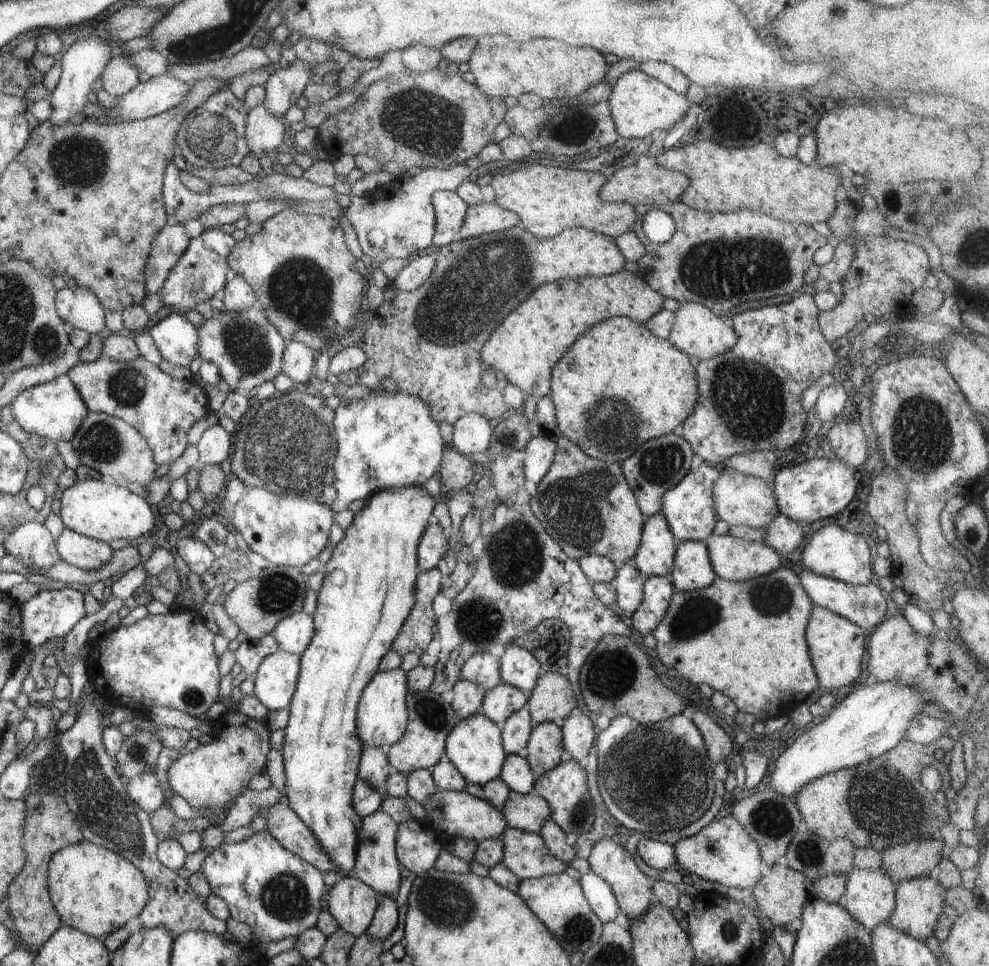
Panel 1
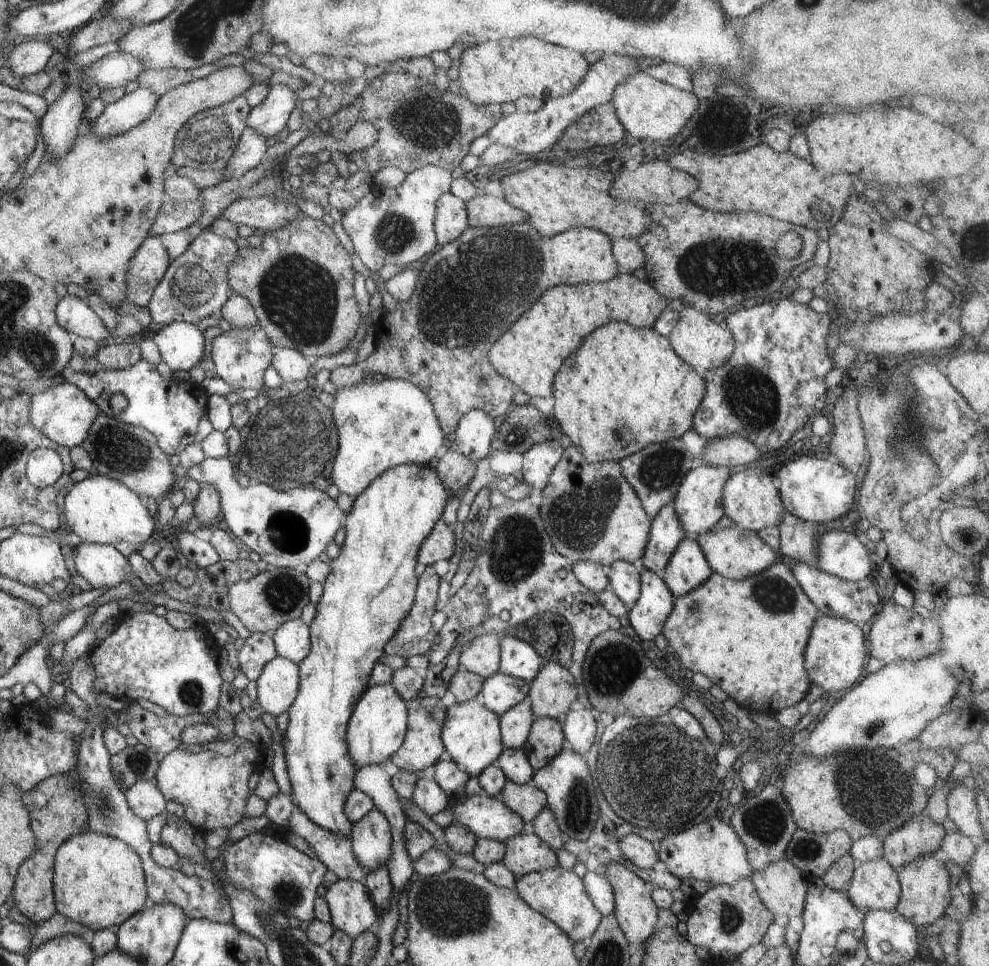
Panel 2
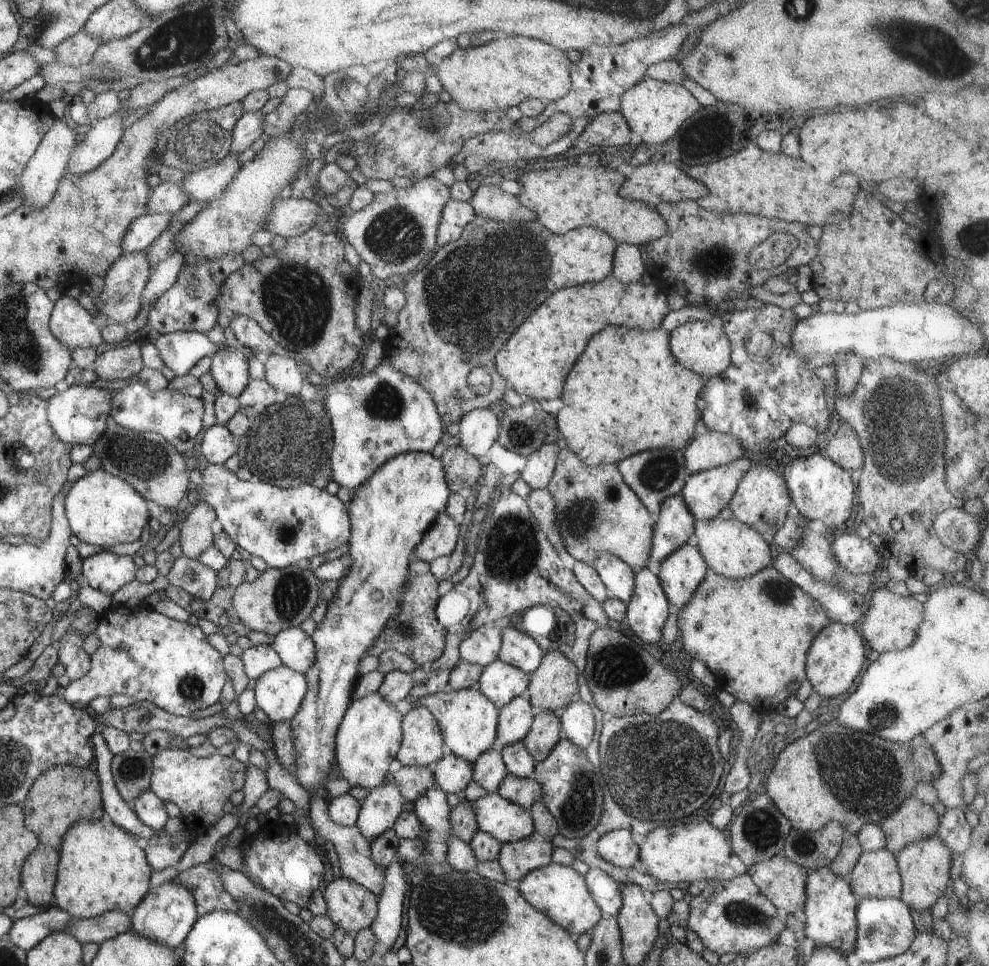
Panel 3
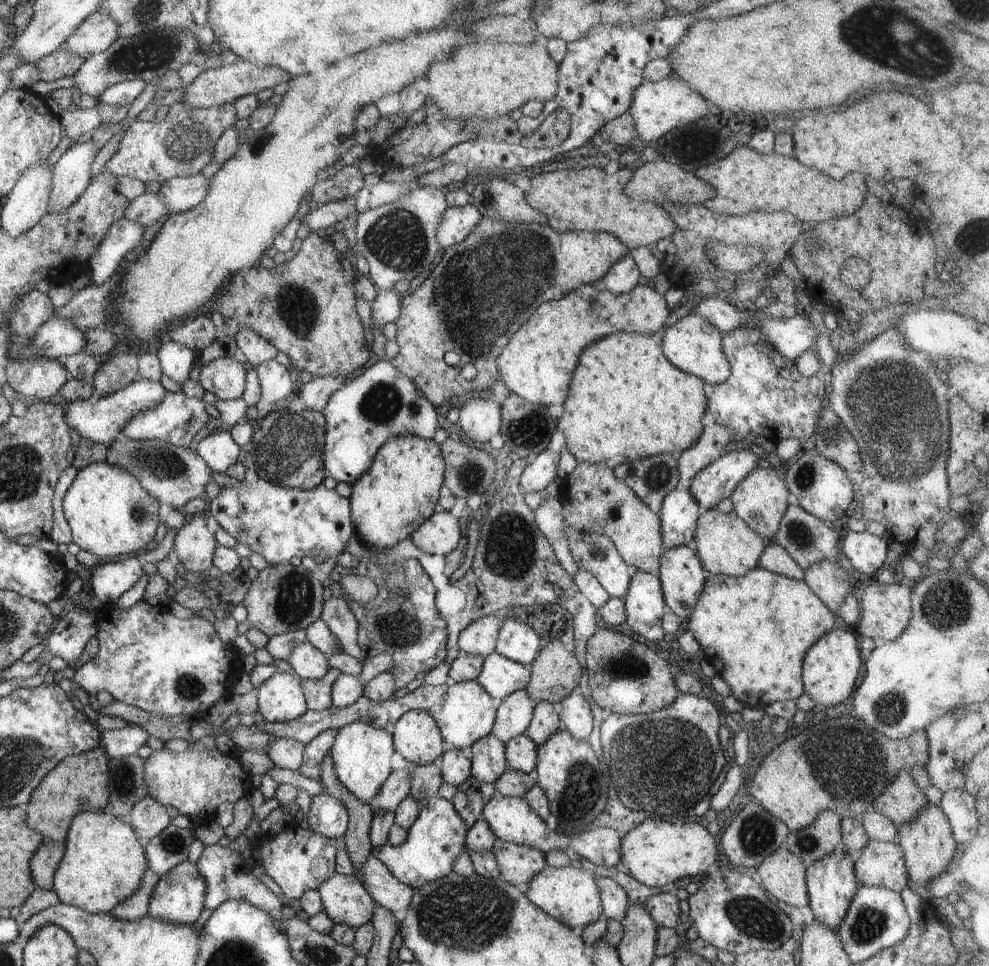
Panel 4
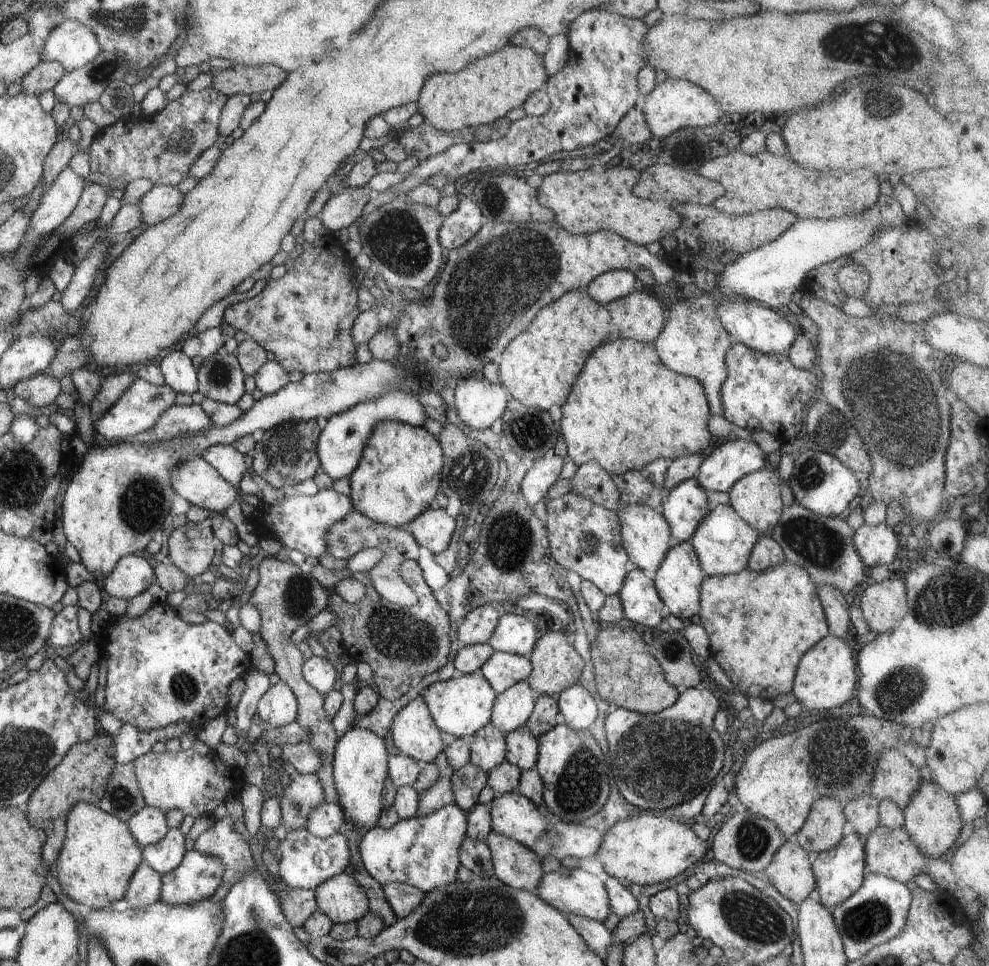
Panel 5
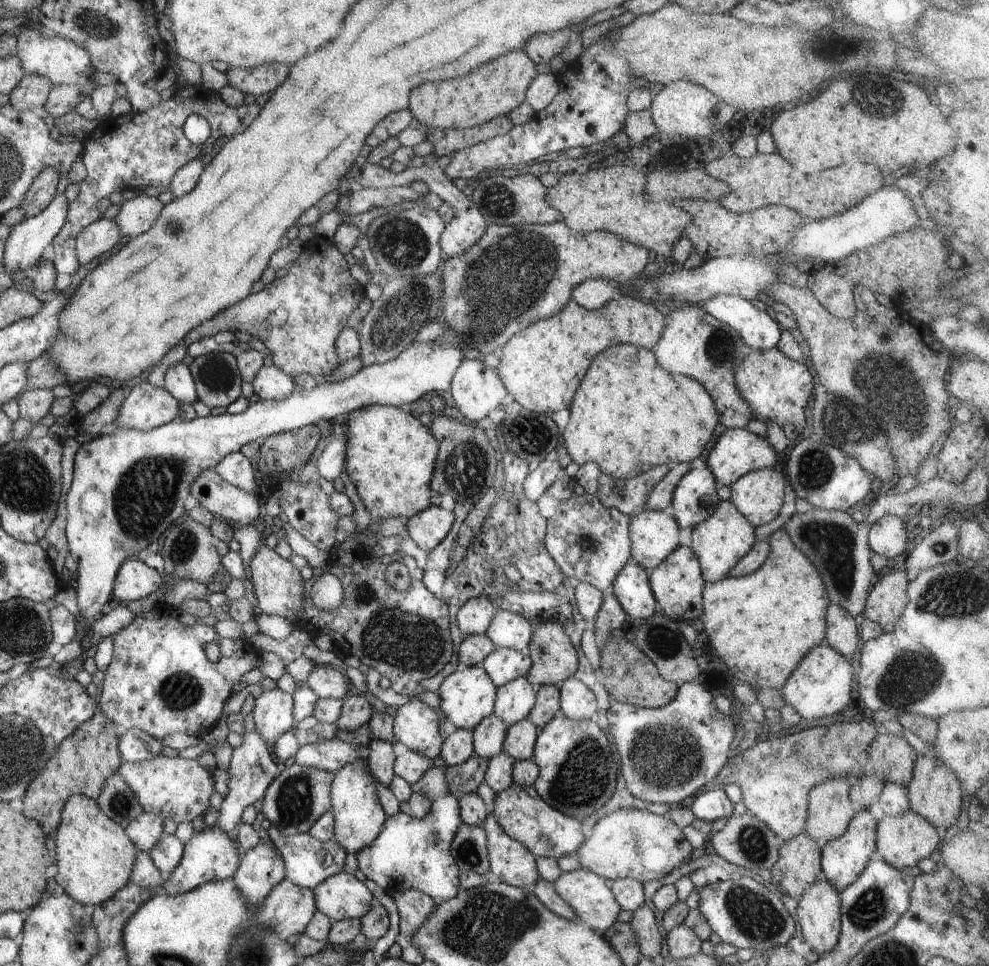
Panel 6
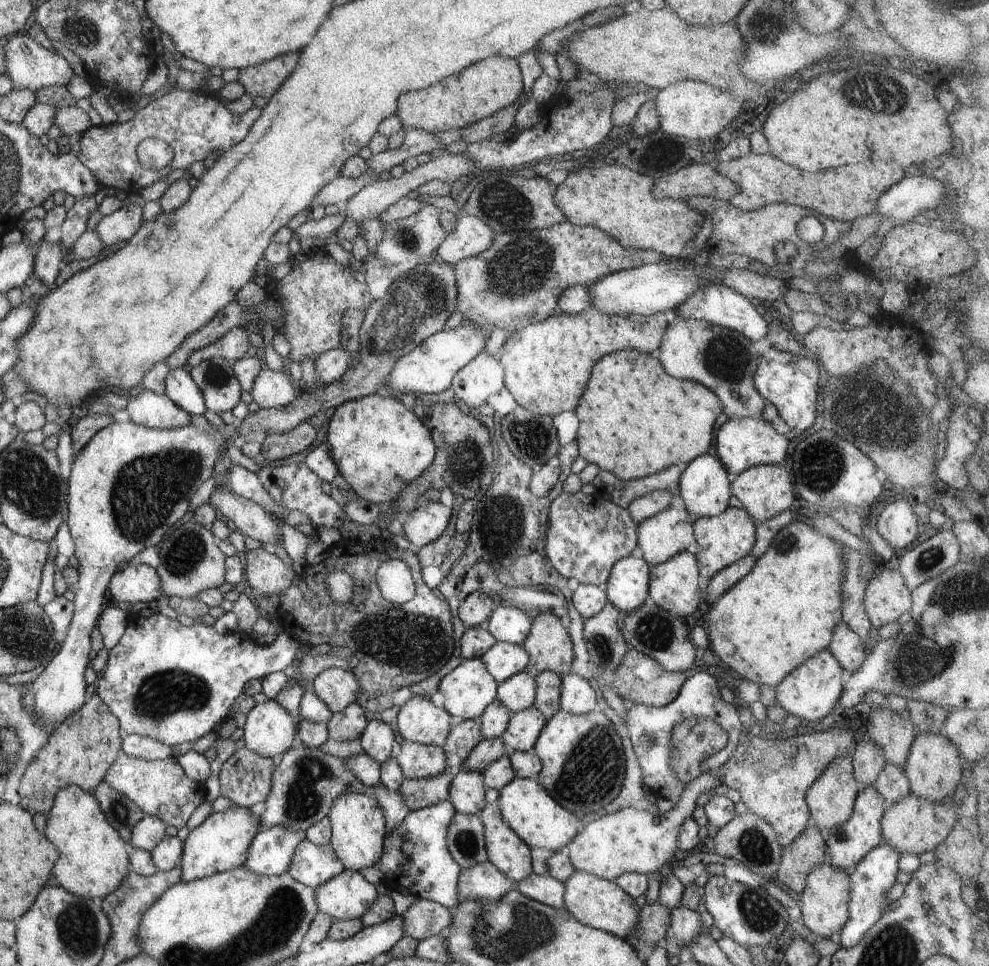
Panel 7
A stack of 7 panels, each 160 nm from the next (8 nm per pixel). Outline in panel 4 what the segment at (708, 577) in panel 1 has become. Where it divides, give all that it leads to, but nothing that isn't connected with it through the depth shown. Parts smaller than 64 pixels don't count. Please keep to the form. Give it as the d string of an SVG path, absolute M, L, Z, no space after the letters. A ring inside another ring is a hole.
M687 545L666 549L659 563L658 578L666 609L686 622L707 581L705 568L696 551Z

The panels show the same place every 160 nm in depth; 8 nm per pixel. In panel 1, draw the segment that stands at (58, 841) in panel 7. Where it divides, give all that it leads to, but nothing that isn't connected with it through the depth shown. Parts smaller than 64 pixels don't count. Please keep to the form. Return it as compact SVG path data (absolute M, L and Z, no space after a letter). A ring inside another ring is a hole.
M85 840L53 856L48 882L54 908L63 923L98 939L113 935L132 916L145 911L149 902L149 886L140 869L126 857Z

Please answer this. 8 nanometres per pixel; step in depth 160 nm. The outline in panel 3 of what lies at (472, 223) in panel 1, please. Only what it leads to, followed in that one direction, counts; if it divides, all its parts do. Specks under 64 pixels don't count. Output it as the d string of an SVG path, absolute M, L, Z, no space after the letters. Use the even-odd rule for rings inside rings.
M481 185L474 191L469 202L477 216L483 219L507 223L530 222L537 219L536 213L520 204L516 195L500 189L498 185Z

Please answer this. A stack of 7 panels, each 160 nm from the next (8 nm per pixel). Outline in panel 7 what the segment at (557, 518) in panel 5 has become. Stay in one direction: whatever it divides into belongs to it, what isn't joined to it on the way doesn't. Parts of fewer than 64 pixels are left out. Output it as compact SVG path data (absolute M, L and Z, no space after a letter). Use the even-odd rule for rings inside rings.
M581 490L570 494L562 492L551 502L546 554L556 572L565 579L576 578L580 584L603 586L614 564L629 557L636 545L638 525L628 509Z

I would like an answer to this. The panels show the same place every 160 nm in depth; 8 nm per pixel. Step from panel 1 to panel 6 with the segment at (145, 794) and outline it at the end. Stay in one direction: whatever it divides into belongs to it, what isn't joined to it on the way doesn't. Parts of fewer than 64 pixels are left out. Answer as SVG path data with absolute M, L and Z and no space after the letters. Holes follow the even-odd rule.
M144 813L128 824L125 831L140 851L151 849L162 838L163 820L155 814Z

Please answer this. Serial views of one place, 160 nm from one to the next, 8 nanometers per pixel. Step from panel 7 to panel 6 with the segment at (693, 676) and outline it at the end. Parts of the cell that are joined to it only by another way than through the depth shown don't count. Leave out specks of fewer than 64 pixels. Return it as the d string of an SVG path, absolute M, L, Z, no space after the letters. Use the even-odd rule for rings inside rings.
M696 680L679 686L676 696L663 707L651 709L614 701L607 712L607 719L627 787L634 796L656 803L676 804L700 788L706 788L730 759L728 752L741 734L740 725L718 711L714 695Z

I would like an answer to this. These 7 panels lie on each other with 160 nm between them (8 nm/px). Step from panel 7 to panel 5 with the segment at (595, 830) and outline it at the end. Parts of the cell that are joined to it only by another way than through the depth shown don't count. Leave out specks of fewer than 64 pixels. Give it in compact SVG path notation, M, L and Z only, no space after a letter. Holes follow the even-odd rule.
M638 814L616 822L604 833L602 846L596 859L608 875L636 885L652 885L666 882L698 864L706 853L706 842L700 840L689 823L655 816Z

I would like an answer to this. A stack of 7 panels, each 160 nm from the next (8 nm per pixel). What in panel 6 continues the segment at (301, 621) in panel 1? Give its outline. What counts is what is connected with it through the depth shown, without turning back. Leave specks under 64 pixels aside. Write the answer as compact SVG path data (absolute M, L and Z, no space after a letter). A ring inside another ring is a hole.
M316 664L307 683L320 699L344 700L352 693L344 673L331 665Z

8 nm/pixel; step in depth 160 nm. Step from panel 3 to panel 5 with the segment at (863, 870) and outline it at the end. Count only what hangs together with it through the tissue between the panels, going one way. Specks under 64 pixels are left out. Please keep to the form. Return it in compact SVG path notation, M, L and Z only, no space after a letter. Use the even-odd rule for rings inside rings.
M879 825L865 840L864 854L866 854L864 858L866 872L880 874L904 884L923 873L928 865L926 856L918 850L916 842L912 840L912 836L908 836L908 832L903 827L892 830L892 828Z

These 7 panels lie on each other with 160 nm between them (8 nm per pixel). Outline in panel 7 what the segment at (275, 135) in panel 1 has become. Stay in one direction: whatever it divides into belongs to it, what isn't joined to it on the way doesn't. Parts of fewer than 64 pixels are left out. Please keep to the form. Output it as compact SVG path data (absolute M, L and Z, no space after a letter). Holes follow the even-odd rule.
M136 203L126 205L116 212L103 217L95 230L102 244L114 246L118 242L130 240L142 226L142 208Z

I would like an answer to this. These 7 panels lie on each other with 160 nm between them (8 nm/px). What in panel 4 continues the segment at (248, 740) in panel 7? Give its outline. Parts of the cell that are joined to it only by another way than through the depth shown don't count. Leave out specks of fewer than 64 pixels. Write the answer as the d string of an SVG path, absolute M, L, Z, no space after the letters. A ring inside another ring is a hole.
M279 670L258 689L258 712L269 723L283 723L302 716L307 710L298 675Z

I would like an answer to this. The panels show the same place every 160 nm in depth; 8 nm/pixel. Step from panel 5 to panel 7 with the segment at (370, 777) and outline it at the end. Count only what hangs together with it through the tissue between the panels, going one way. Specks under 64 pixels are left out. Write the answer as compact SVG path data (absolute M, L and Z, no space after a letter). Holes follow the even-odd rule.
M348 788L331 806L331 847L347 871L357 872L372 868L383 853L385 816L380 805L371 797Z

